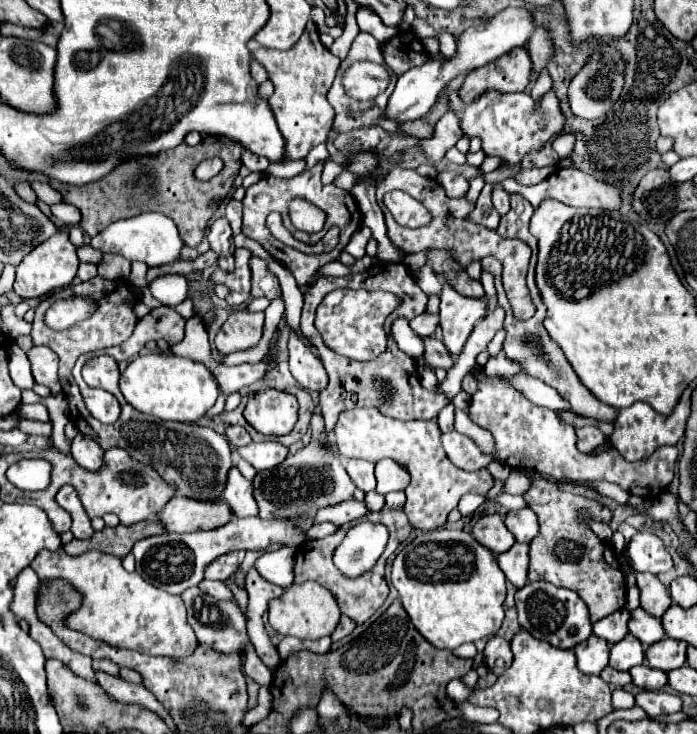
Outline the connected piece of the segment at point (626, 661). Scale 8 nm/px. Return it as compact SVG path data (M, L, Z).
M626 635L620 643L610 647L610 667L628 671L644 663L644 647L634 635Z

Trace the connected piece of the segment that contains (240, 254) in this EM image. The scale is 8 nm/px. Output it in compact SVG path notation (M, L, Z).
M236 249L234 257L236 257L236 269L232 273L224 273L220 269L216 269L212 273L212 279L216 283L222 283L222 285L230 287L230 295L226 297L226 301L232 307L240 306L244 301L250 299L250 267L248 267L248 259L252 257L252 253L248 249Z

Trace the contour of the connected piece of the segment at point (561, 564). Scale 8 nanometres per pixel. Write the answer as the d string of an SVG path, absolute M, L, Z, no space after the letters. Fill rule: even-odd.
M534 481L524 495L528 507L534 509L540 523L538 537L530 543L530 581L548 581L558 587L576 591L590 609L592 623L622 609L626 605L626 577L614 555L604 555L604 543L580 521L580 515L588 511L592 521L610 521L612 513L598 501L590 501L580 495L560 491L548 481Z

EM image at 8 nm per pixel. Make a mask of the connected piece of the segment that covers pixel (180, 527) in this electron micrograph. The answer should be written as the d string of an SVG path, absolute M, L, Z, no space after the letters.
M176 495L168 505L156 515L170 533L188 533L200 529L216 529L226 525L232 519L232 511L224 497L218 499L192 499Z

